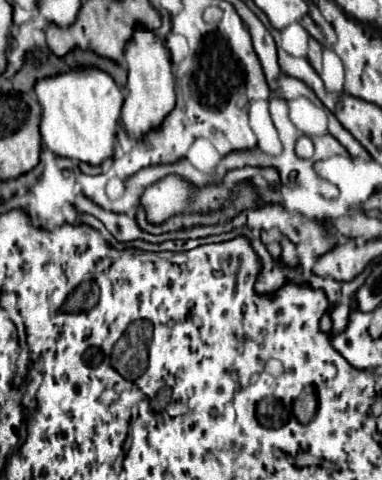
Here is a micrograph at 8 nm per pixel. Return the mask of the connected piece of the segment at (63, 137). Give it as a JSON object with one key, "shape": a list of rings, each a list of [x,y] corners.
{"shape":[[[100,69],[68,71],[54,79],[40,79],[34,91],[42,107],[42,141],[52,153],[88,165],[102,165],[116,155],[116,131],[124,95],[108,73]]]}

